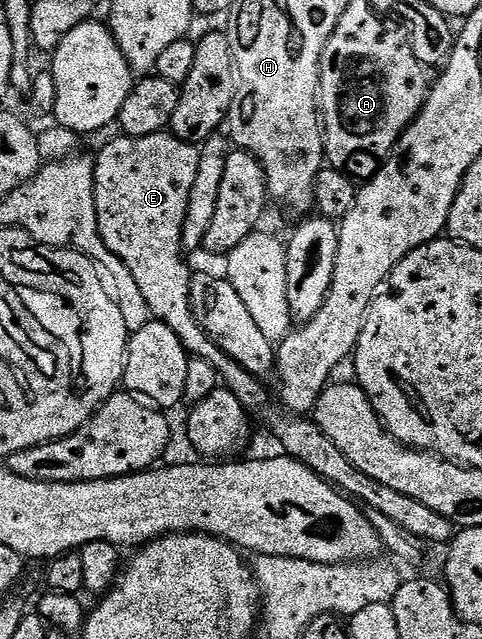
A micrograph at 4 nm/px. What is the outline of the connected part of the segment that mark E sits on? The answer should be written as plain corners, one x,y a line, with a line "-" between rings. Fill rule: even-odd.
166,131
153,133
147,137
123,135
117,137
112,143
108,143
104,148
97,150
96,153
94,202
96,203
98,233
102,236
103,243
126,264
128,271
132,271
132,279
136,279
140,291
144,294
144,299
148,299
151,318
162,322
170,329
173,336
181,339
183,347
191,357
207,360
218,373
221,384
230,389
232,395
236,395
236,399
240,399
247,414
262,413
263,419
274,432
275,439
282,444
281,452
285,456
293,457
295,461
304,463
304,467
308,467
313,473
329,481
335,489
349,495
366,509
380,511
380,515
388,515
388,519
392,519
392,523
400,523
400,527
404,527
404,531
408,531
412,535
420,535
420,539
440,546
445,546
453,541
456,527
451,521
444,519
444,515
432,511
432,507
424,507
424,503
420,503
408,495
400,495
400,491
395,491
393,487
384,487
384,483
376,483
376,479
364,475
364,471
360,471
360,467
352,467
352,463
348,463
348,459
344,459
344,451
340,451
340,447
336,447
336,443
332,443
332,439
328,439
328,435
324,435
324,431
318,426
317,421
306,415
283,411
281,408
278,408
279,410
270,409
270,397
266,394
265,387
262,386
265,384
242,369
237,362
222,351
197,322
189,299
192,269
182,262
182,253
184,254
182,228
184,227
184,215
188,211
188,199
192,195
192,183
196,183
198,174
198,155
199,150
195,146

